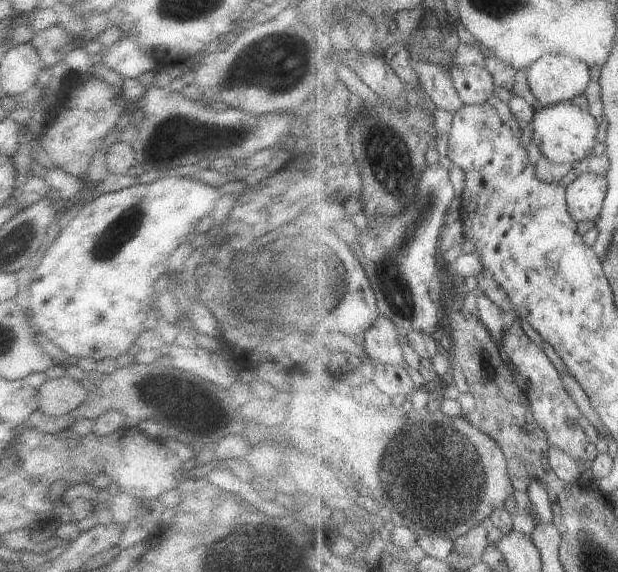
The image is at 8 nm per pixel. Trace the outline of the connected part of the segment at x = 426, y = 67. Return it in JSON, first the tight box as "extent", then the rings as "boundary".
{"extent":[411,60,466,113],"boundary":[[[414,60],[411,64],[418,74],[423,93],[431,97],[437,107],[456,113],[466,105],[457,92],[451,73],[433,62]]]}

